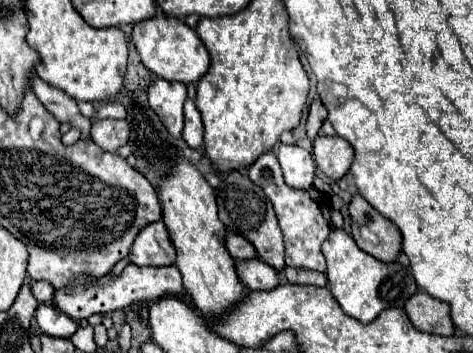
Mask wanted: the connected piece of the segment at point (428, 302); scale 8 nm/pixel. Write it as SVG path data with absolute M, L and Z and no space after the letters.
M417 292L415 296L411 296L405 304L405 312L411 324L423 332L451 336L455 330L449 316L449 304L435 300L425 292Z

